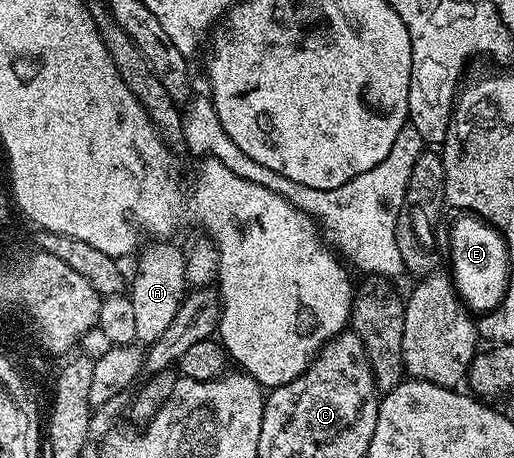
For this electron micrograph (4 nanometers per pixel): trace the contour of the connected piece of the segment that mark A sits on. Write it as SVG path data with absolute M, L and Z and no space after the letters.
M168 241L159 243L162 244L139 252L138 274L130 283L131 303L136 315L136 343L140 345L158 341L158 337L169 328L170 321L177 316L181 301L188 291L183 250L168 244L171 243Z

